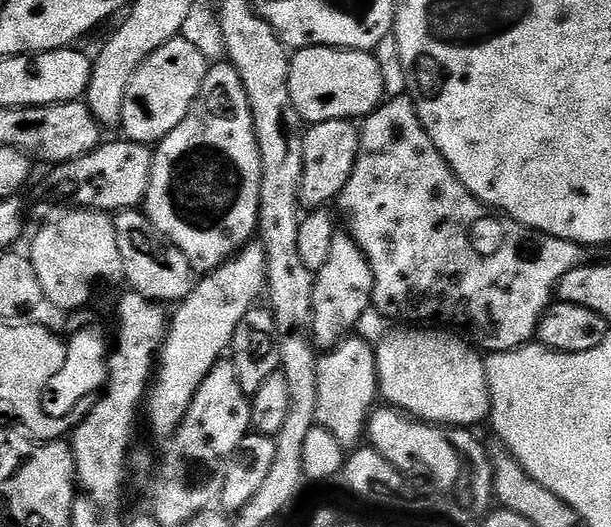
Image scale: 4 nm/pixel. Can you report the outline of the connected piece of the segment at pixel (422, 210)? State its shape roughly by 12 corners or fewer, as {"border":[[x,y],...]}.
{"border":[[409,97],[361,120],[336,207],[373,310],[486,353],[531,342],[570,239],[484,204]]}

